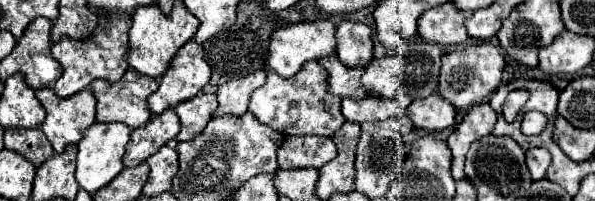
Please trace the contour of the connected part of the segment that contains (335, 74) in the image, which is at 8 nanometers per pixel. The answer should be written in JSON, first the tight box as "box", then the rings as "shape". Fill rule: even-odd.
{"box":[319,55,367,99],"shape":[[[335,55],[327,57],[327,59],[321,59],[319,65],[327,71],[329,79],[327,79],[327,85],[333,95],[339,95],[339,97],[349,97],[349,99],[363,99],[367,97],[367,91],[363,89],[361,85],[361,75],[363,75],[363,67],[345,67]]]}

